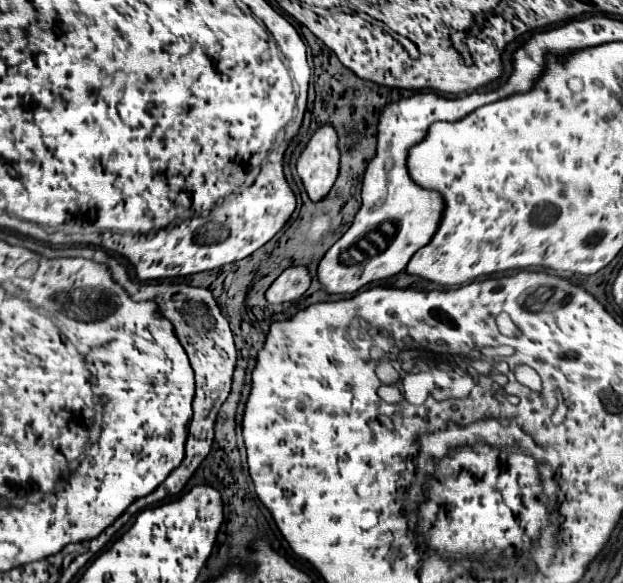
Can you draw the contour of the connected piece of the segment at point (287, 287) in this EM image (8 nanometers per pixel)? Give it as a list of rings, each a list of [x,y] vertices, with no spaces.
[[[291,265],[287,267],[267,289],[267,301],[269,303],[283,303],[283,301],[295,301],[299,299],[311,283],[311,275],[305,265]]]

